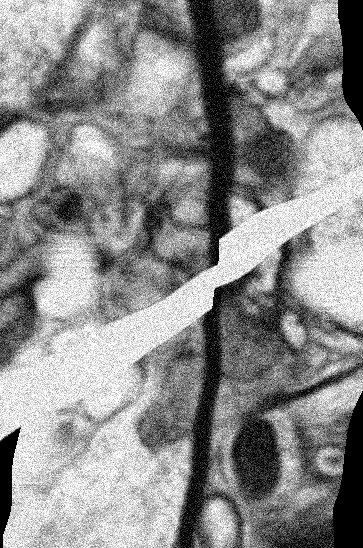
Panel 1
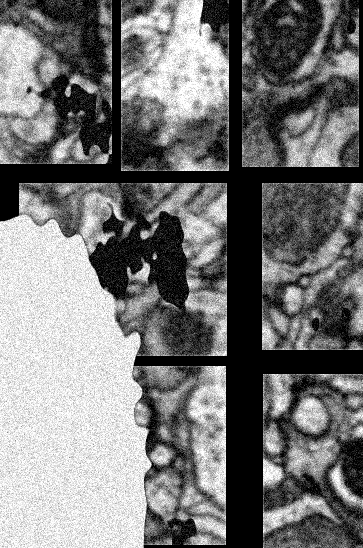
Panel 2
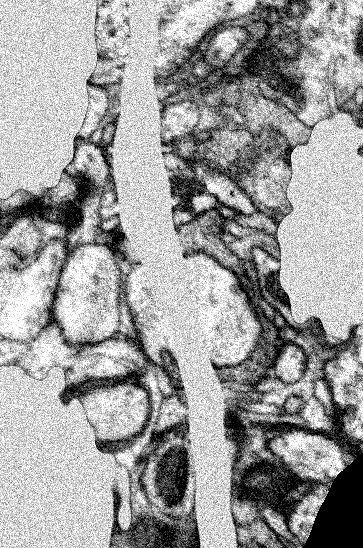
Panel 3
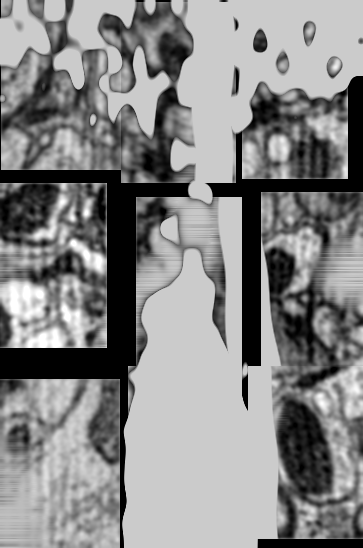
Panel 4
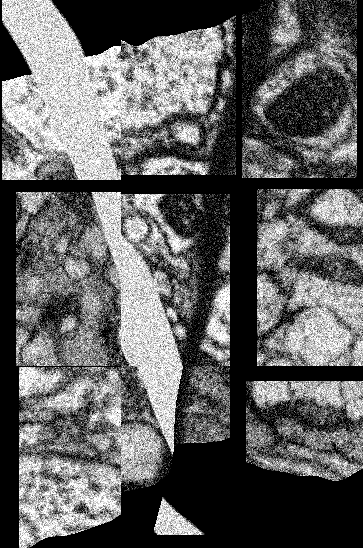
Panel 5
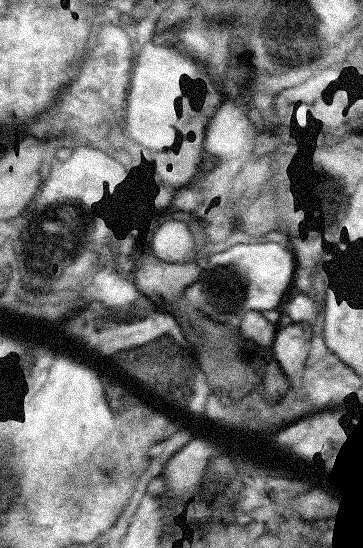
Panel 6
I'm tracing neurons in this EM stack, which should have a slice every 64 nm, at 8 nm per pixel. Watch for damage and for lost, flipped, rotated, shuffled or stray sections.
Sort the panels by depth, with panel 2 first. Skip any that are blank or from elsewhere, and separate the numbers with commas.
2, 6, 4, 1, 5, 3

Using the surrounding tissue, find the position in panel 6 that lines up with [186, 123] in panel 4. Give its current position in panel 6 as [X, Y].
[230, 134]

